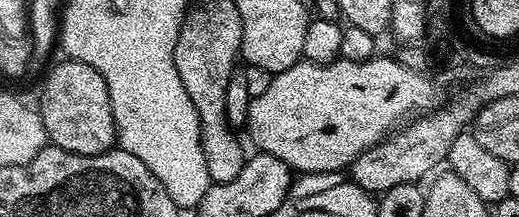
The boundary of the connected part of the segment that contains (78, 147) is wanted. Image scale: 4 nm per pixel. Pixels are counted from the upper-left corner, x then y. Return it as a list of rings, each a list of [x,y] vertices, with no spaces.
[[[64,59],[48,73],[40,93],[38,112],[51,144],[78,155],[98,155],[117,144],[116,124],[110,107],[106,79],[81,61]]]

